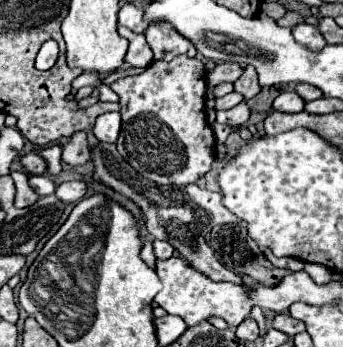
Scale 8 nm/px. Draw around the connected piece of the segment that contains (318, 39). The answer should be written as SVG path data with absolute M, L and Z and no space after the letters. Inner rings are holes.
M299 23L293 29L293 37L299 45L307 47L309 51L321 51L327 43L323 39L323 35L319 33L319 29L315 25L307 25L307 23Z

